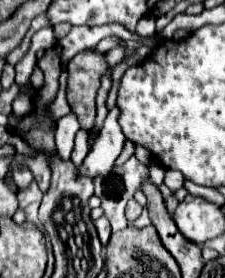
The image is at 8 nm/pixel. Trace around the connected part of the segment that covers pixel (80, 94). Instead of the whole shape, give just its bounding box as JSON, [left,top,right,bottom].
[66,50,106,130]

